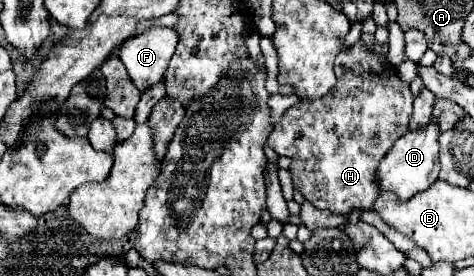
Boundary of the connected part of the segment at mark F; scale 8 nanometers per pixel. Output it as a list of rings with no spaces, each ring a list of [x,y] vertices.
[[[153,27],[121,45],[119,59],[141,93],[163,79],[175,45],[177,33],[169,27]]]

